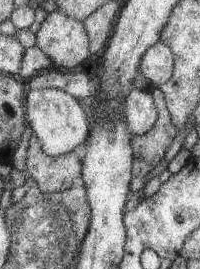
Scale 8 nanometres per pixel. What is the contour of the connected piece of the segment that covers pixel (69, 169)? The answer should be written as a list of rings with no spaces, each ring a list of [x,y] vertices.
[[[34,134],[30,137],[26,169],[26,175],[36,182],[40,192],[45,193],[68,190],[72,181],[84,170],[74,150],[60,156],[48,156]]]

